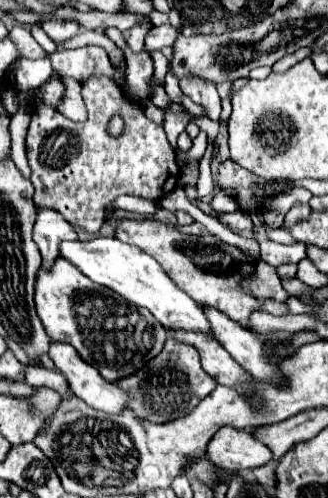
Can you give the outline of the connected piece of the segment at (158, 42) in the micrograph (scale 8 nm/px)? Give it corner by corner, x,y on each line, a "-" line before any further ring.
161,25
161,27
153,27
149,33
147,33
147,39
145,39
145,49
147,51
163,51
164,55
169,59
171,57
171,45
175,43
175,35
177,35
177,29
171,27
171,25

